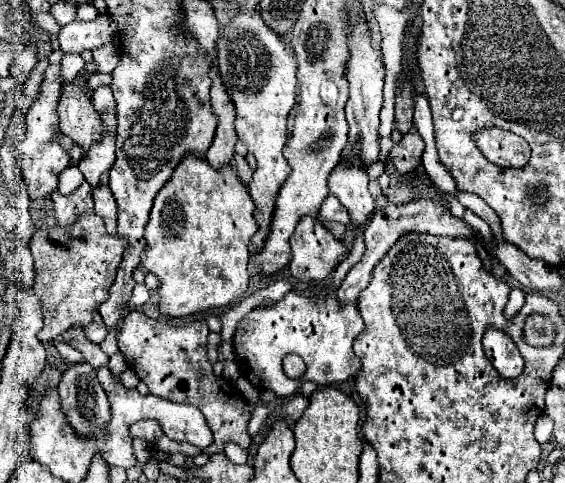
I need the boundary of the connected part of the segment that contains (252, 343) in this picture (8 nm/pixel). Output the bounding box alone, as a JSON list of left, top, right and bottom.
[232,286,364,396]

